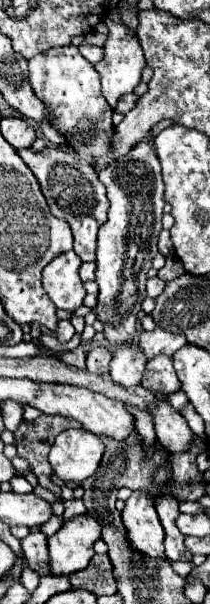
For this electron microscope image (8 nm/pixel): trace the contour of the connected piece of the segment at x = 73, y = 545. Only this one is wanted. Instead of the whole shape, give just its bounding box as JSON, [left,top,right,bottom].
[48,513,102,575]

